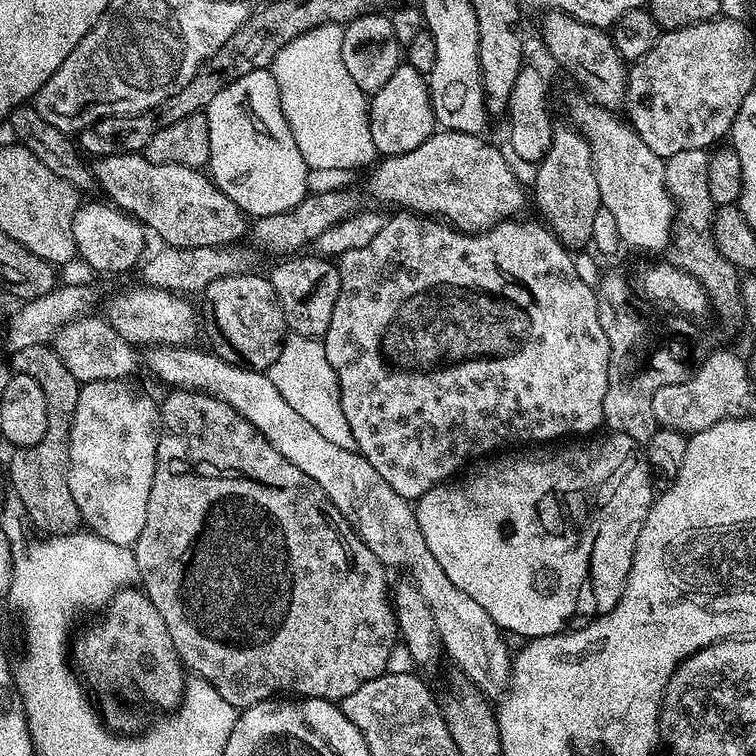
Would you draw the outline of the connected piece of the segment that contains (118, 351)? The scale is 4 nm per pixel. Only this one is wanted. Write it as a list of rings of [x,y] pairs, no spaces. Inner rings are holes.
[[[96,314],[80,316],[74,322],[70,322],[64,329],[56,335],[54,347],[57,354],[62,358],[62,362],[66,362],[66,370],[70,370],[70,374],[74,374],[74,378],[81,384],[89,384],[95,380],[122,380],[127,381],[128,376],[132,376],[136,372],[136,352],[137,349],[133,345],[126,342],[126,338],[122,338],[122,334],[118,334],[118,330],[114,330],[114,326],[110,326],[107,319],[96,317]]]

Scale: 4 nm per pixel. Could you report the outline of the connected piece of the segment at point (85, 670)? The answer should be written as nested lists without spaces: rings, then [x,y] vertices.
[[[139,587],[120,589],[100,615],[104,616],[86,625],[77,636],[75,633],[70,644],[70,660],[87,691],[94,697],[95,707],[106,727],[117,734],[136,734],[146,724],[144,707],[157,708],[160,714],[168,714],[179,705],[184,697],[186,669],[178,650],[174,650],[174,642],[170,642],[170,630],[166,630],[162,614],[154,610],[154,602]]]

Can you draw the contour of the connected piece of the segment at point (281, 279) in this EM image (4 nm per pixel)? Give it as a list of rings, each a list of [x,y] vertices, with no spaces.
[[[308,254],[281,259],[277,263],[280,265],[270,272],[270,279],[287,331],[297,336],[322,338],[330,326],[330,318],[334,318],[334,302],[338,302],[340,289],[340,269],[331,259],[315,254],[304,255]]]

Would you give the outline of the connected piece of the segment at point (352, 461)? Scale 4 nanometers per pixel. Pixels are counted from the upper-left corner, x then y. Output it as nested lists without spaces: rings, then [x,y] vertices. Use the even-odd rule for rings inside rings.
[[[152,346],[147,349],[148,368],[164,384],[173,389],[191,388],[193,392],[209,392],[214,398],[226,402],[246,422],[253,424],[288,462],[294,462],[302,474],[314,478],[318,486],[330,498],[330,502],[348,520],[349,526],[366,542],[366,546],[389,569],[405,568],[411,583],[426,598],[430,614],[434,614],[436,629],[440,635],[443,651],[464,671],[463,679],[489,698],[503,697],[512,678],[513,653],[508,653],[505,633],[470,598],[470,594],[458,590],[450,578],[438,566],[438,558],[430,554],[426,538],[418,526],[415,507],[402,499],[395,490],[370,466],[359,451],[334,446],[323,434],[318,434],[302,414],[298,414],[278,394],[274,382],[270,382],[267,371],[255,368],[240,368],[226,362],[211,351],[199,352],[196,346]]]

